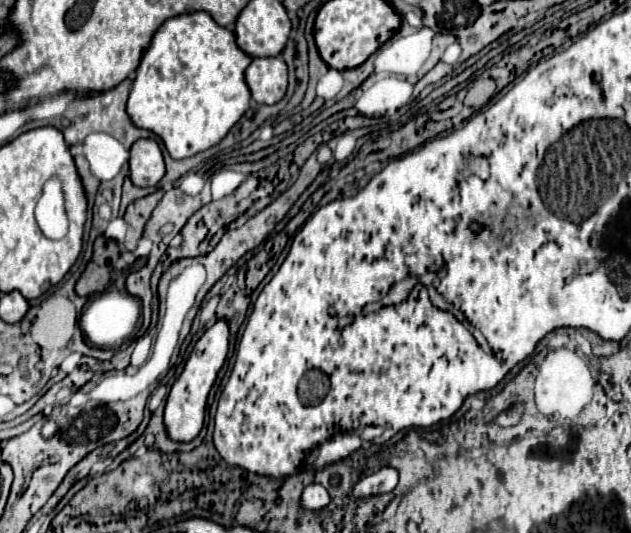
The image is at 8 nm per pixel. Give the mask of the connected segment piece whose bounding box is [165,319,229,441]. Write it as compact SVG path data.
M217 319L217 323L213 327L209 327L201 339L195 343L183 373L179 375L179 379L173 383L171 393L167 397L167 405L165 405L165 427L167 433L173 441L191 441L199 435L203 421L205 421L205 405L207 405L207 395L217 379L219 369L225 363L229 351L229 323L225 319Z

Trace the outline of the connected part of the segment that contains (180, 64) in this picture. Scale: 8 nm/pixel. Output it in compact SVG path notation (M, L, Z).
M187 13L167 19L151 43L143 51L137 75L131 87L127 101L127 113L139 129L147 129L161 137L165 149L173 159L187 159L199 151L205 151L217 145L229 129L239 121L239 117L249 109L251 91L245 83L245 69L249 67L251 57L235 45L235 35L225 27L219 27L207 13Z

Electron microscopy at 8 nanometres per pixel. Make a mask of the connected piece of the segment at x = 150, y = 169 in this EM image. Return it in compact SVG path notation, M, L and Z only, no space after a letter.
M139 139L129 149L129 177L137 187L155 187L165 175L165 163L155 139Z

